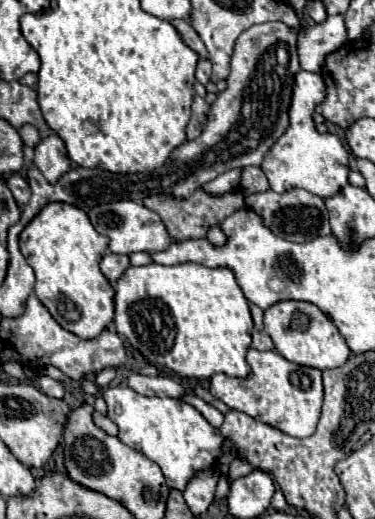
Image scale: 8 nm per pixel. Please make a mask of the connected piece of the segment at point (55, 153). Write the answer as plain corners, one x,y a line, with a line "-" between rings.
50,134
38,142
34,148
34,166
48,182
58,182
58,178
68,172
70,158
66,154
64,142
56,134

